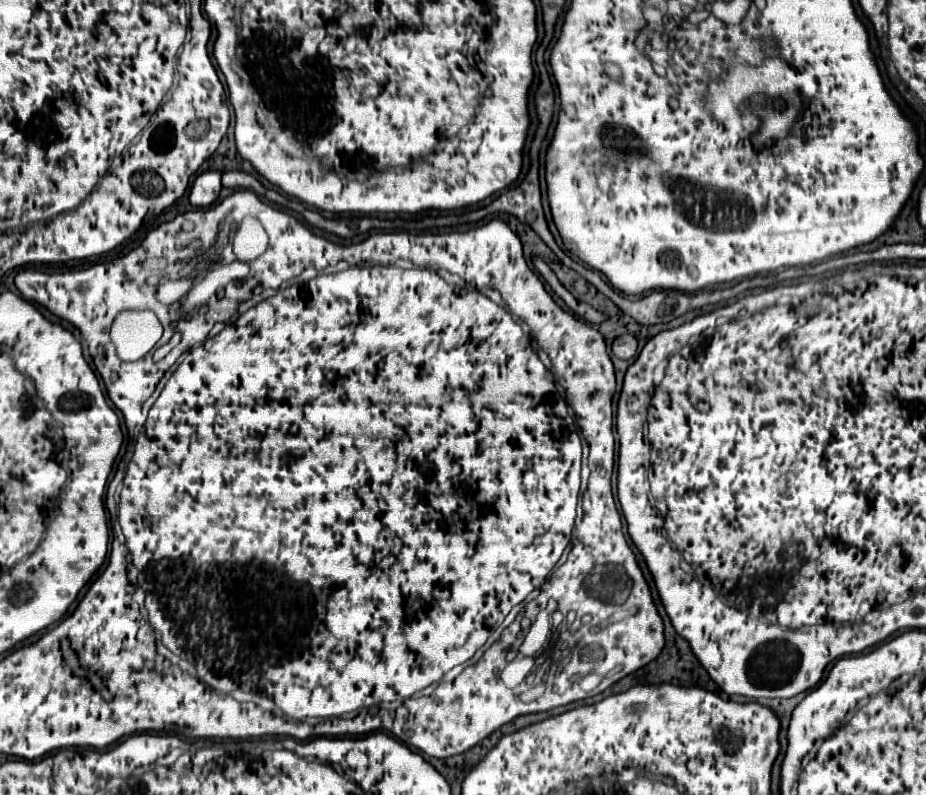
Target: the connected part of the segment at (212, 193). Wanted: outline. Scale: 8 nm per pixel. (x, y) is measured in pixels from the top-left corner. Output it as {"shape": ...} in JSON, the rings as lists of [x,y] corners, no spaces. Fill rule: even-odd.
{"shape":[[[204,171],[204,173],[200,173],[192,183],[190,203],[194,207],[210,207],[220,195],[220,189],[222,189],[220,177],[222,177],[220,171]]]}

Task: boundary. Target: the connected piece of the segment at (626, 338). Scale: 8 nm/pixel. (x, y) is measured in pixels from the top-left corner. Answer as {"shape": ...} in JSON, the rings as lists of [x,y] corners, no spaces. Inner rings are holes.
{"shape":[[[620,335],[612,343],[612,353],[620,359],[632,359],[636,355],[636,339],[634,335]]]}

